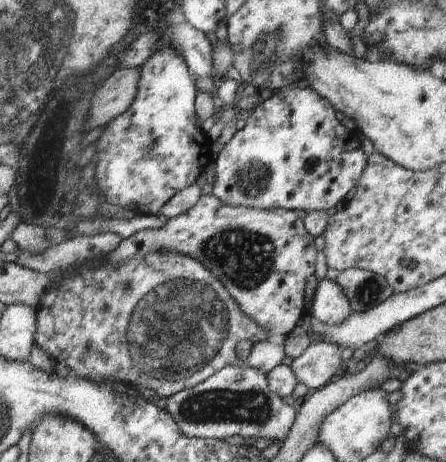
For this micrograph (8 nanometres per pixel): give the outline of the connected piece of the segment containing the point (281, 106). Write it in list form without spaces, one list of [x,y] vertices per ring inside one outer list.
[[[308,87],[276,90],[271,97],[250,110],[245,125],[236,130],[214,160],[212,195],[228,207],[328,211],[340,207],[345,195],[356,185],[366,160],[357,131],[350,132],[334,118],[330,103]]]

